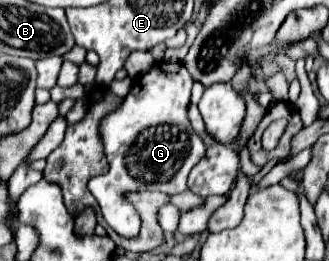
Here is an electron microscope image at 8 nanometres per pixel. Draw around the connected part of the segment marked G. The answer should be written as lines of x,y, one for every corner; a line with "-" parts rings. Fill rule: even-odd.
156,63
132,83
122,107
102,119
100,135
110,171
90,179
88,189
96,197
106,223
126,239
138,237
142,227
140,213
126,195
136,191
164,191
170,195
186,191
188,173
206,153
206,145
194,133
186,115
190,89
192,77
182,63

